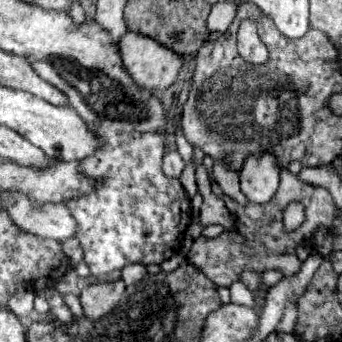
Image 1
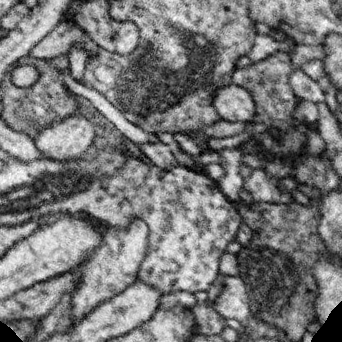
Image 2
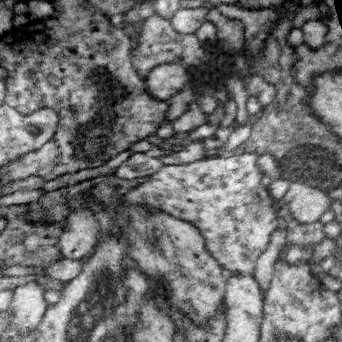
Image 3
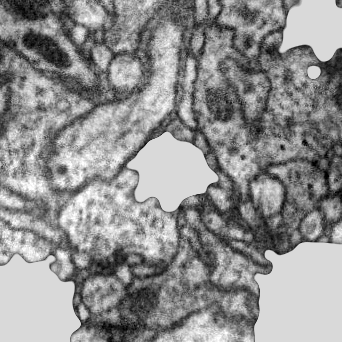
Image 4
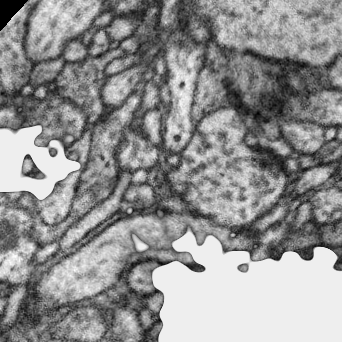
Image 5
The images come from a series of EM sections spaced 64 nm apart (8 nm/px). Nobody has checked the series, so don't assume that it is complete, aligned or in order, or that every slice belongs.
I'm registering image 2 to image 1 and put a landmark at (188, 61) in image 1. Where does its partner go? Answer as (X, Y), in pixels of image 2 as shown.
(93, 102)

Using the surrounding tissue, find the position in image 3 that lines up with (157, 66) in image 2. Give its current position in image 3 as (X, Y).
(83, 116)

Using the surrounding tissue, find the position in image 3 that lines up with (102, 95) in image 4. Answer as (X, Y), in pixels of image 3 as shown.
(112, 253)

